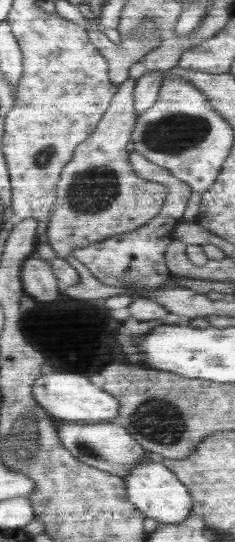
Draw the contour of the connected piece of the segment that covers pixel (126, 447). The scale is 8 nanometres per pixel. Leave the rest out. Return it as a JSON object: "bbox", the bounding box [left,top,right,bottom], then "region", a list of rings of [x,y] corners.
{"bbox":[57,420,160,478],"region":[[[60,420],[57,424],[57,433],[61,443],[78,460],[92,465],[98,470],[114,473],[124,478],[138,463],[154,461],[160,457],[142,448],[133,436],[120,425],[110,421],[101,423],[77,423],[69,420]]]}

